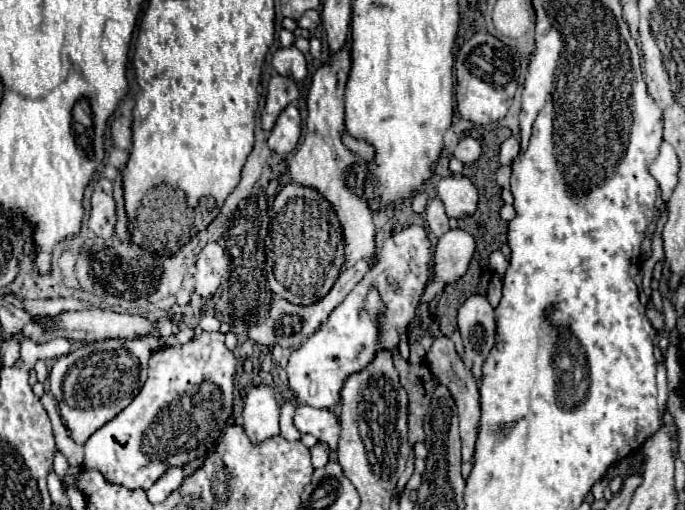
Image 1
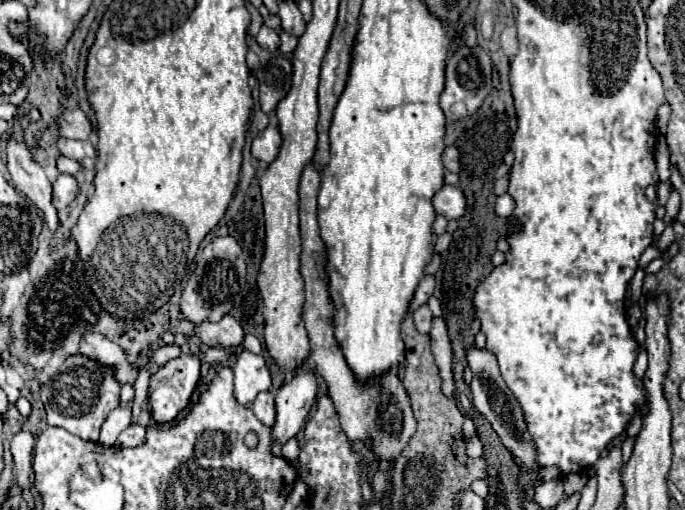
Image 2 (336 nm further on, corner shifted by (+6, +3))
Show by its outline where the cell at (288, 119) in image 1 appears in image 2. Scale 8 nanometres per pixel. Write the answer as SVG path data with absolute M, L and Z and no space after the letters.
M269 124L263 132L259 132L259 136L253 140L251 144L251 154L265 162L265 164L271 164L275 158L277 158L277 152L279 152L279 146L281 146L281 134L277 130L275 124Z

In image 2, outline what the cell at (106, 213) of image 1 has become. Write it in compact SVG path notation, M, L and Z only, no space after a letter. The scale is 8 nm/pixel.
M59 174L53 182L53 206L57 210L67 208L77 196L77 180L67 174Z

